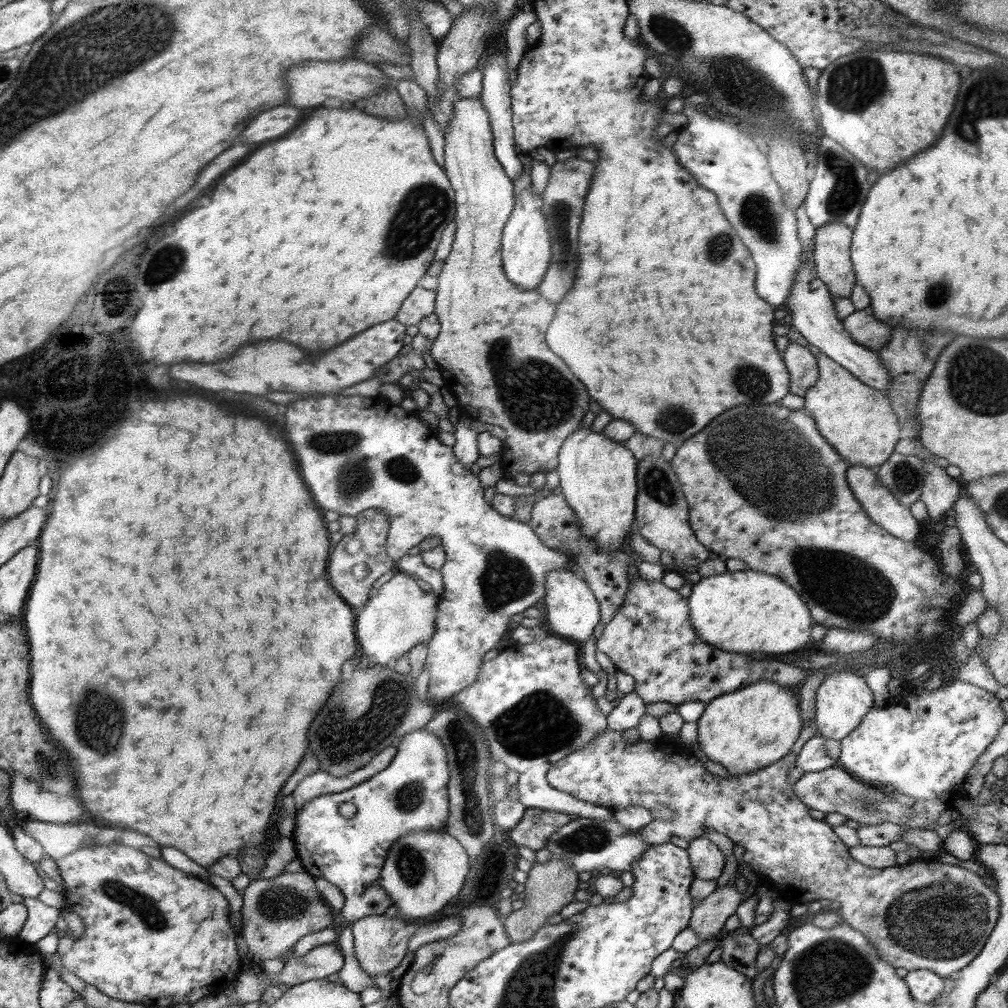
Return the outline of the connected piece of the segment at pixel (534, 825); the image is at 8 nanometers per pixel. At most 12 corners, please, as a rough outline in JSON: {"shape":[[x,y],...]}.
{"shape":[[527,809],[509,831],[516,846],[544,849],[570,815]]}

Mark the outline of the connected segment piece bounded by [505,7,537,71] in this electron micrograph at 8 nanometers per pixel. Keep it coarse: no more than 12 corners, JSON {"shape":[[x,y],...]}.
{"shape":[[521,8],[507,23],[506,60],[518,69],[529,48],[526,28],[537,19]]}

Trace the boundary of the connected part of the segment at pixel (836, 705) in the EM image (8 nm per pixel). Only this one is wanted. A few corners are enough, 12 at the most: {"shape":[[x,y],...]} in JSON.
{"shape":[[829,672],[816,690],[817,734],[846,738],[874,706],[865,678]]}

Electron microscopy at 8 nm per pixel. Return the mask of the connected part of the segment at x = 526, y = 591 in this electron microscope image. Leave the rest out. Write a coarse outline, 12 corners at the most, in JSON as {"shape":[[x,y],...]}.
{"shape":[[381,397],[290,404],[324,510],[442,541],[427,696],[477,679],[549,572],[438,430]]}

